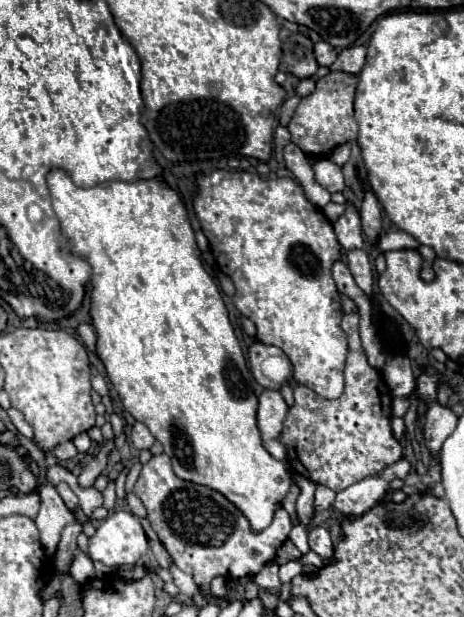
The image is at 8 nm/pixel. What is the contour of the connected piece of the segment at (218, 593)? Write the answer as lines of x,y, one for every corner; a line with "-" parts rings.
215,577
211,581
211,595
215,601
225,601
227,593
225,593
225,579
223,577

